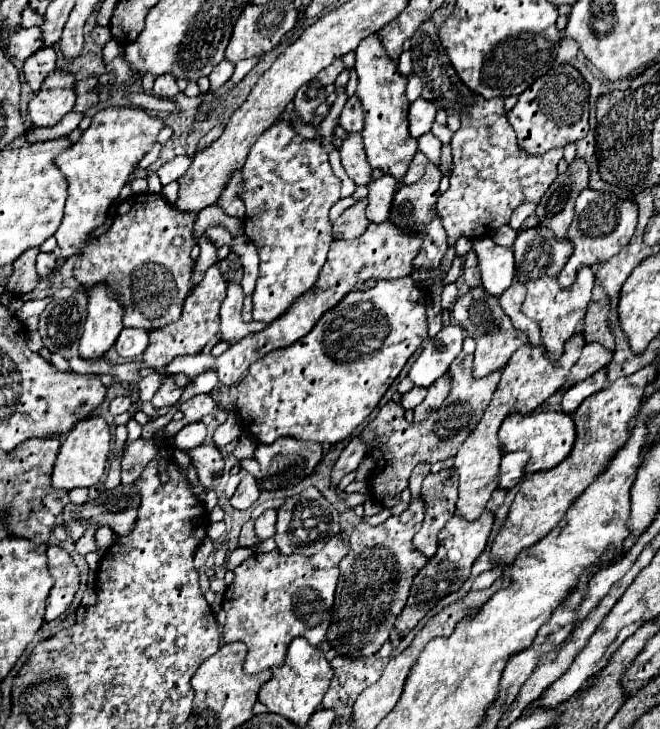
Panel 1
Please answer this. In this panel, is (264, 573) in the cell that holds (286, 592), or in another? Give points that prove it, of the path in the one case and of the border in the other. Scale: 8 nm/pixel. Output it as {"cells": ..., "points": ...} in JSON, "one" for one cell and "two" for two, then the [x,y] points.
{"cells":"one","points":[[276,584]]}

